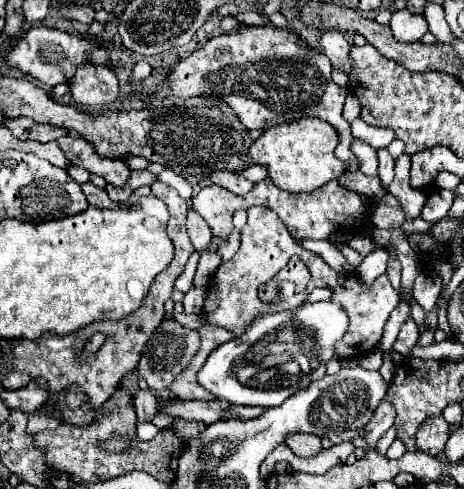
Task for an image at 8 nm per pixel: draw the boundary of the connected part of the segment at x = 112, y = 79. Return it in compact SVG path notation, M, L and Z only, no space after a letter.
M89 62L77 68L73 80L69 80L69 86L75 102L91 110L103 108L119 94L119 82L115 72L107 66L95 66Z

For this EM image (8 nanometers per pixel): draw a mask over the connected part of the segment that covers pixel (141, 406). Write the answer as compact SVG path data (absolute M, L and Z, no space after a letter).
M139 388L133 396L133 404L139 420L153 420L153 416L157 414L157 398L149 390Z

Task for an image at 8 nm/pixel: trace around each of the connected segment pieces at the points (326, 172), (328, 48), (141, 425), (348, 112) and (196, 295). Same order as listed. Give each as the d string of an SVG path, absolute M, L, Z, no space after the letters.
M301 118L293 124L267 128L249 148L249 158L255 164L267 164L269 178L275 186L289 192L313 192L315 188L337 180L349 164L335 156L339 144L337 130L321 118Z
M339 30L325 32L321 36L321 48L327 54L327 58L331 60L335 70L341 70L345 74L351 72L351 58L349 58L351 46L349 46L349 42L345 40L345 36Z
M137 422L137 436L141 440L151 440L157 432L159 432L159 428L153 426L151 422Z
M349 94L343 104L343 116L347 122L353 122L355 118L359 118L359 114L361 114L361 104L355 94Z
M193 286L193 288L185 294L185 298L183 298L185 314L193 314L197 302L199 302L199 306L203 306L203 304L205 304L205 296L207 296L207 288L205 288L205 286Z

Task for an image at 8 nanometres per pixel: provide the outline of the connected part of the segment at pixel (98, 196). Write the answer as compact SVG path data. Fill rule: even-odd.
M91 182L81 184L81 188L83 188L83 194L87 196L87 202L91 206L97 206L97 208L115 208L115 202L107 196L107 192L103 188L93 186Z

